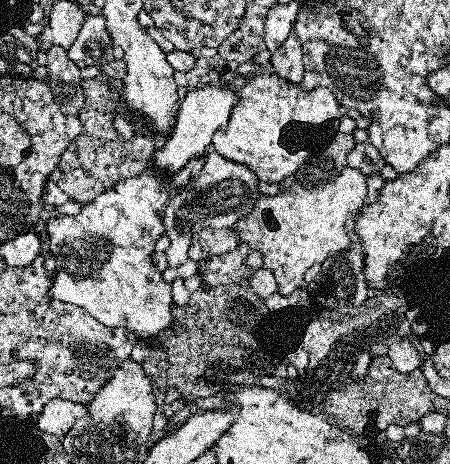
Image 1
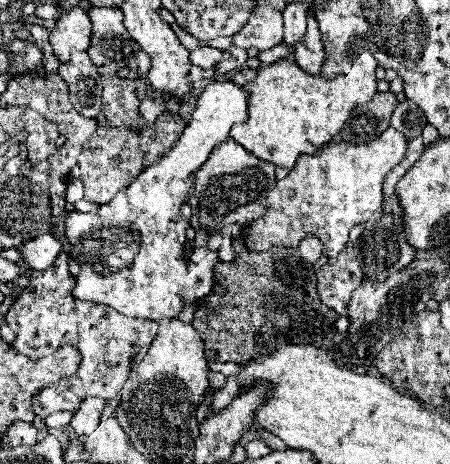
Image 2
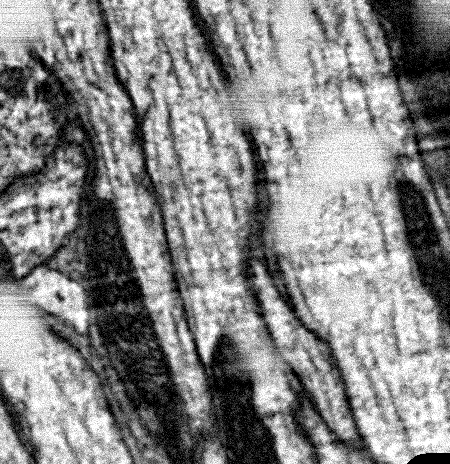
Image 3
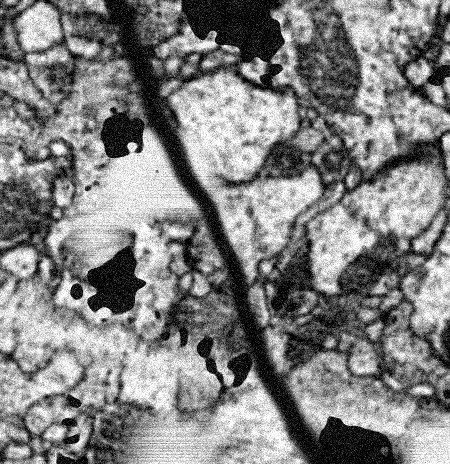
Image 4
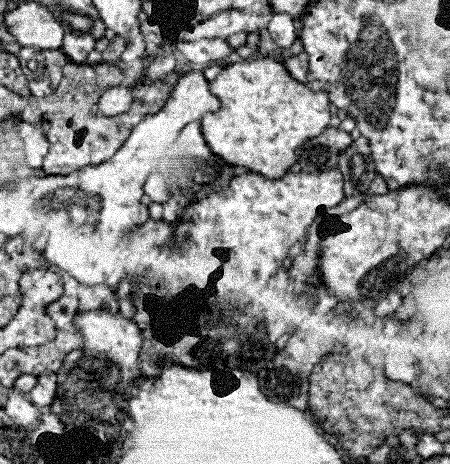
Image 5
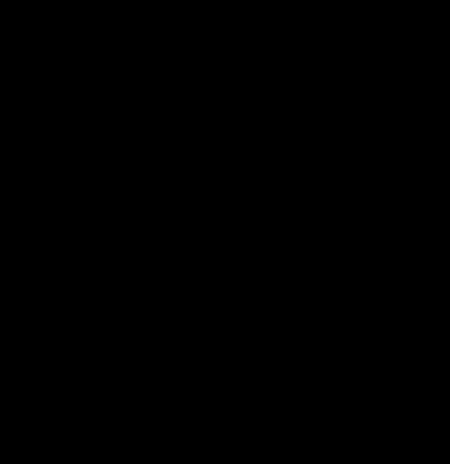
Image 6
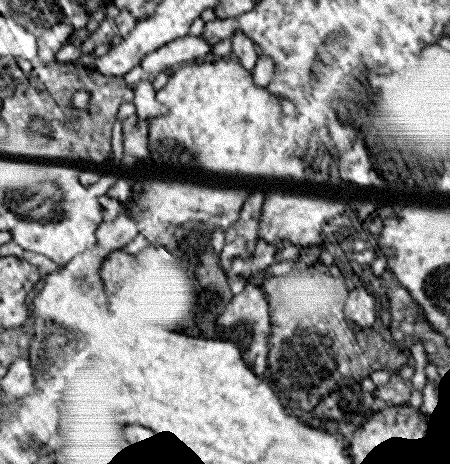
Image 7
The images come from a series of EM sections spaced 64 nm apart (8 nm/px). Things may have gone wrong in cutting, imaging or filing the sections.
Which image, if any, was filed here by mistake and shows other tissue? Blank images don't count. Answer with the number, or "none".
3

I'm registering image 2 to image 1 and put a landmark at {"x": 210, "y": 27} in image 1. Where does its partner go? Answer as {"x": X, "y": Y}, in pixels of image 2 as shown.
{"x": 228, "y": 17}

